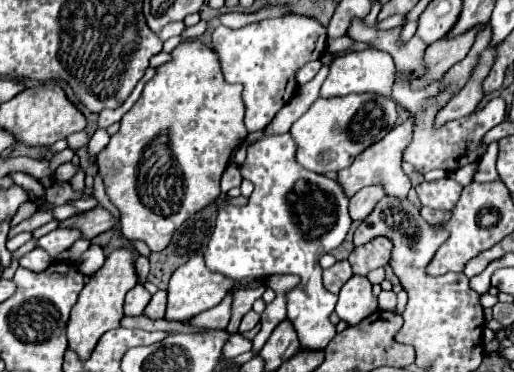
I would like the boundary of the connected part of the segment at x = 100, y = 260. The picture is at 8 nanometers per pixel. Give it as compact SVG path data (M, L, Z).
M90 245L90 249L78 259L78 271L84 277L90 277L92 273L96 273L104 265L104 259L106 259L104 251L98 245Z

